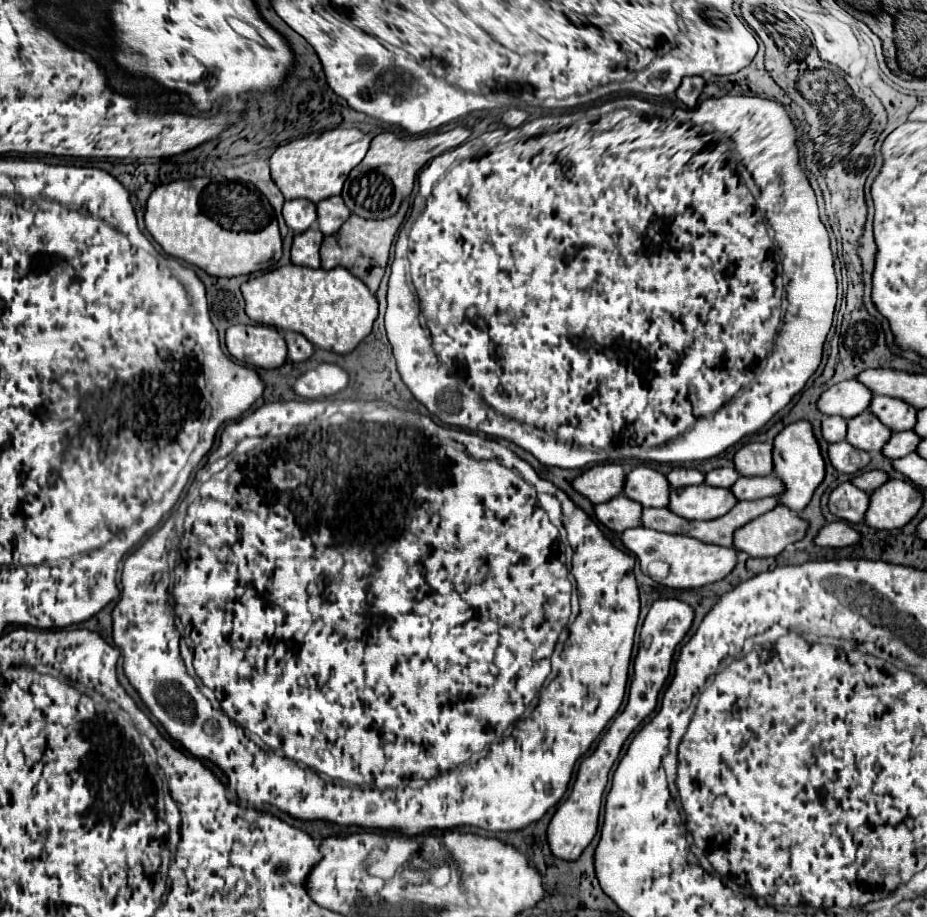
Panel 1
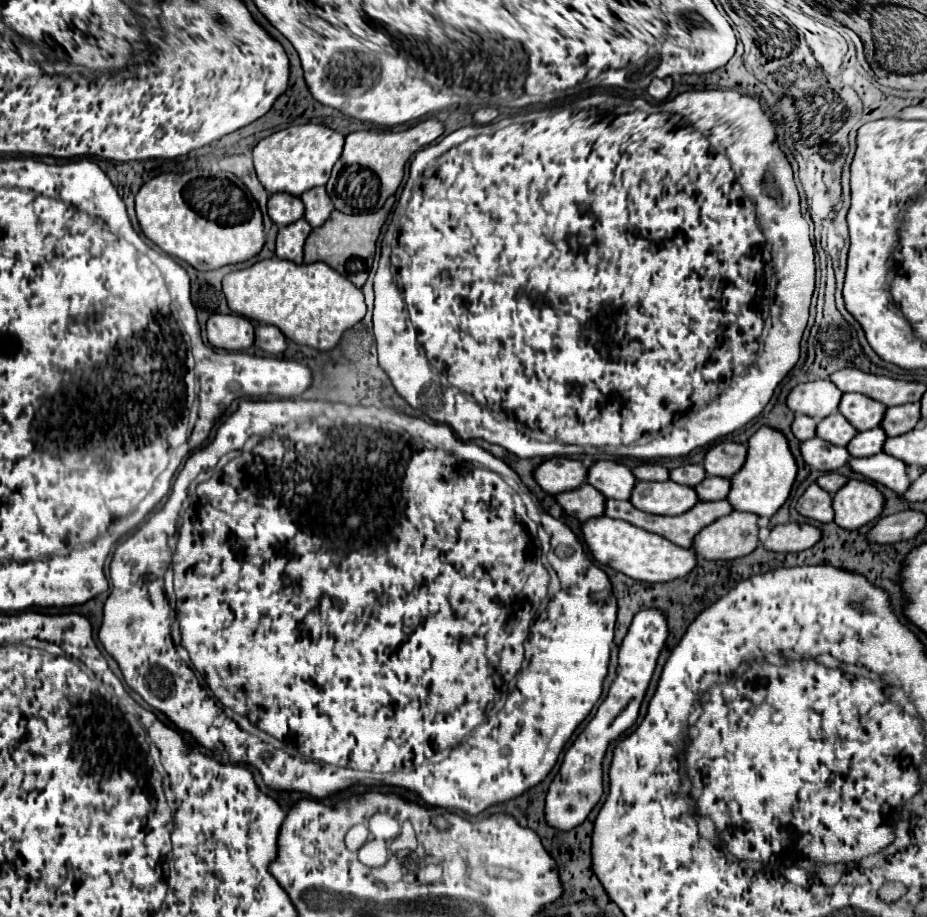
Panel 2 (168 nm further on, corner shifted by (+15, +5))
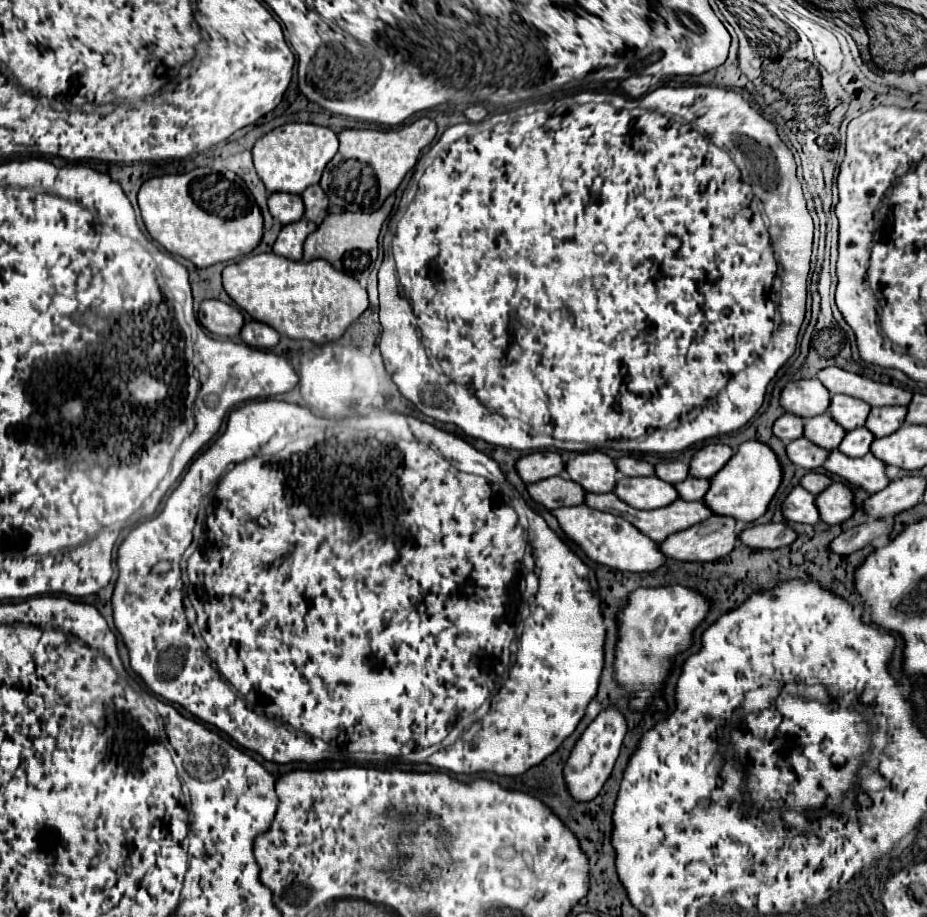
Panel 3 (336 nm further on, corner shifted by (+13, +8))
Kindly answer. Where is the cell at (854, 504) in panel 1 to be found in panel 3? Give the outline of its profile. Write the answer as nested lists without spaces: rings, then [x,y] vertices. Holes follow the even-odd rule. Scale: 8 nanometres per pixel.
[[[794,487],[782,503],[782,515],[788,523],[818,523],[818,509],[814,505],[814,495],[802,487]]]

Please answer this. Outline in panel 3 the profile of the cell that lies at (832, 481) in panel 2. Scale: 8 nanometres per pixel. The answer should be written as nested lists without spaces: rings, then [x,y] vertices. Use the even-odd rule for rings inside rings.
[[[810,471],[810,473],[806,473],[806,475],[800,479],[800,485],[802,485],[806,491],[810,491],[812,495],[818,495],[818,493],[822,493],[822,491],[830,485],[830,479],[828,479],[828,475],[824,475],[824,473]]]

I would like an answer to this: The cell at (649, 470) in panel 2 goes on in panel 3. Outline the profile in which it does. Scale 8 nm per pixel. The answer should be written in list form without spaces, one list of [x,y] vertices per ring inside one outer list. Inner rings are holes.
[[[632,455],[620,457],[620,459],[616,461],[616,465],[618,465],[618,471],[620,471],[622,475],[628,475],[628,477],[638,477],[638,475],[648,477],[648,475],[654,475],[654,467],[652,467],[650,463],[642,461],[642,459],[636,459],[636,457],[632,457]]]

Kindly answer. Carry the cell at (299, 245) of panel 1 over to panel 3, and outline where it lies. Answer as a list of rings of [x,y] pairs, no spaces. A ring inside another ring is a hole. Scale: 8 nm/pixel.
[[[306,217],[282,227],[282,231],[274,243],[274,253],[282,255],[286,259],[292,259],[292,261],[300,261],[302,259],[302,245],[314,229],[316,229],[316,223],[306,221]]]

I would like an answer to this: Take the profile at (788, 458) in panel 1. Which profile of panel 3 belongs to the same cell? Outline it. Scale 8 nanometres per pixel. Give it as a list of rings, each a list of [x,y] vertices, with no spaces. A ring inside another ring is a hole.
[[[746,441],[738,447],[734,457],[730,457],[726,467],[722,467],[710,479],[710,489],[706,491],[706,497],[702,497],[702,501],[710,505],[710,511],[714,515],[726,515],[734,517],[736,521],[752,523],[766,513],[768,503],[774,497],[780,481],[782,481],[782,469],[774,451],[760,441]]]

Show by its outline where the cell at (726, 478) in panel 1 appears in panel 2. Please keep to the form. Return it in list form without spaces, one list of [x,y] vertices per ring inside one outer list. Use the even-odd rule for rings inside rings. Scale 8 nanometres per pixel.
[[[690,464],[690,466],[680,466],[670,470],[670,480],[678,482],[678,484],[686,484],[686,486],[696,486],[706,478],[706,472],[702,466]]]

